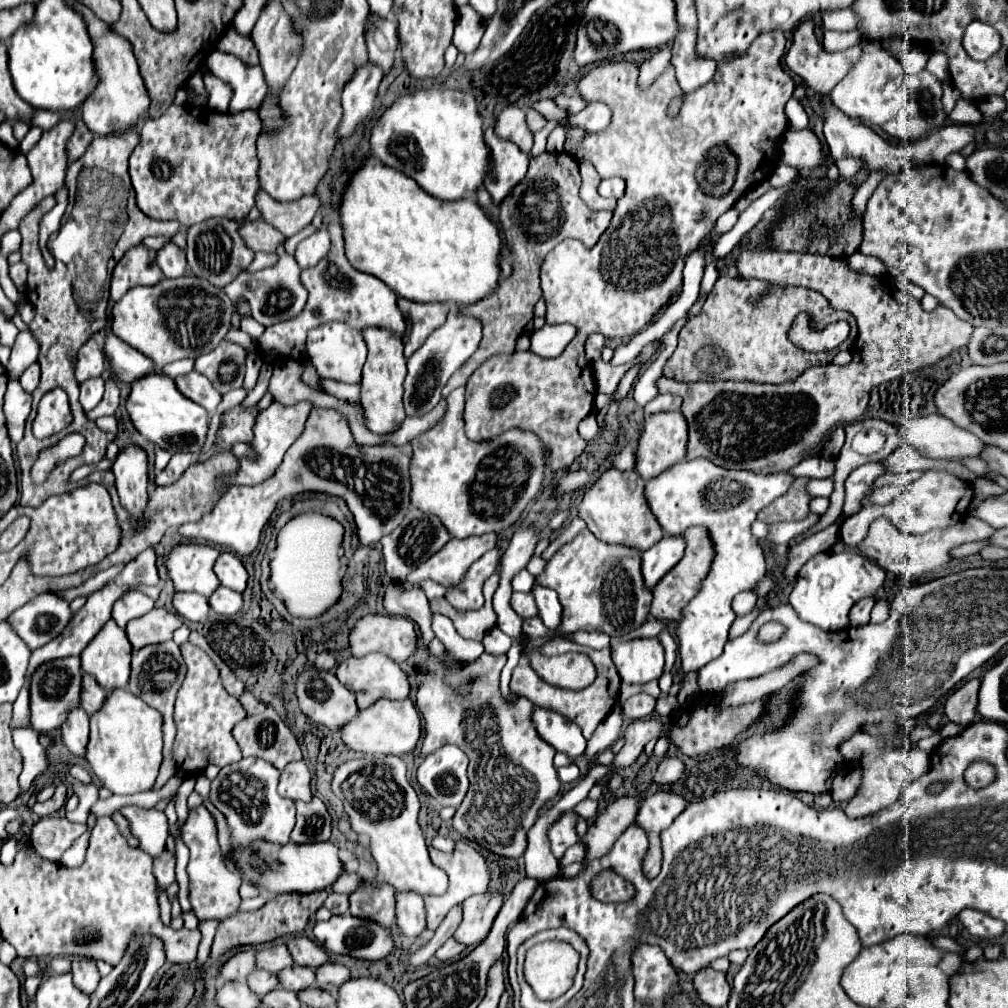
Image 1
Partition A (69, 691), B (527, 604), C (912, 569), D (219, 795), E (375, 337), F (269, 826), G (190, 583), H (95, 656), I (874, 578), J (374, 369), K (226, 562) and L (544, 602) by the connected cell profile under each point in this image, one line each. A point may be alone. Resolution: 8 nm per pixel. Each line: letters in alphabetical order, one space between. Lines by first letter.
A
B
C
D F
E J
G
H
I
K
L

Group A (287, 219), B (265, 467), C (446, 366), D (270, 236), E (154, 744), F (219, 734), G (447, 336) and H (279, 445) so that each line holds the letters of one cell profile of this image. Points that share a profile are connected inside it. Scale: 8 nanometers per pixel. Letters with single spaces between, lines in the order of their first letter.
A
B H
C G
D
E
F

